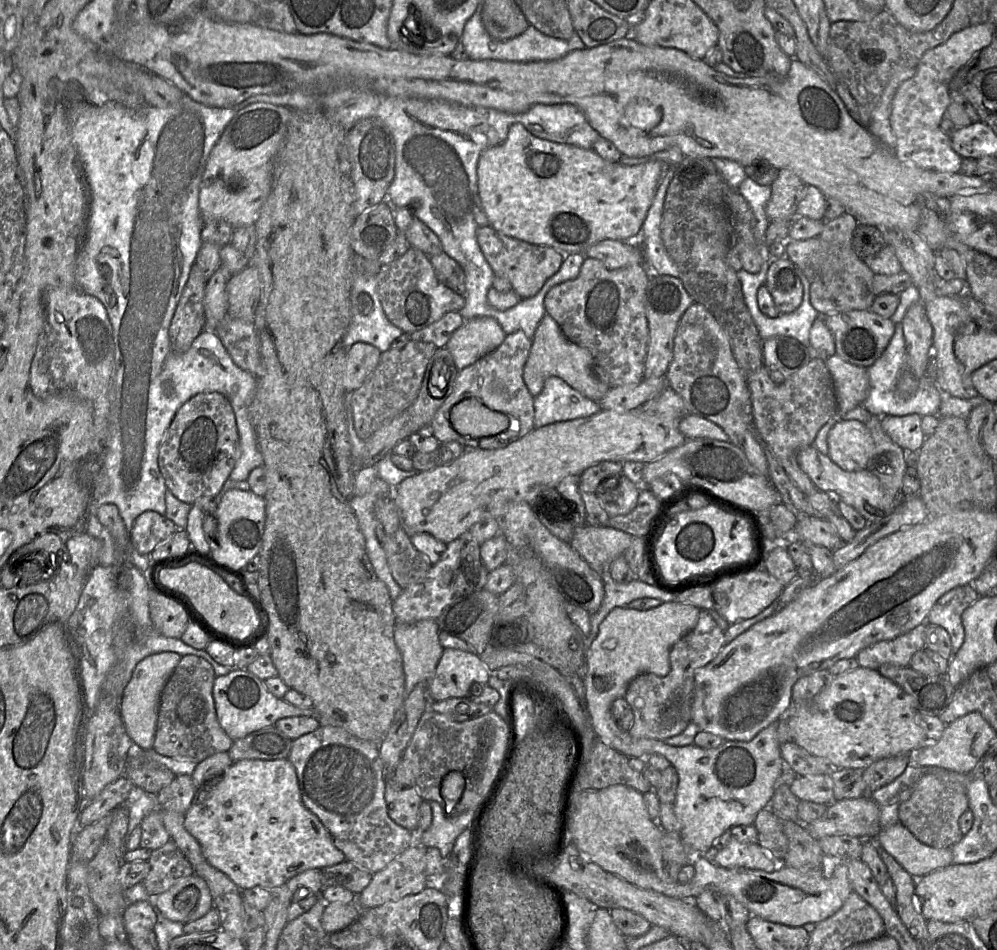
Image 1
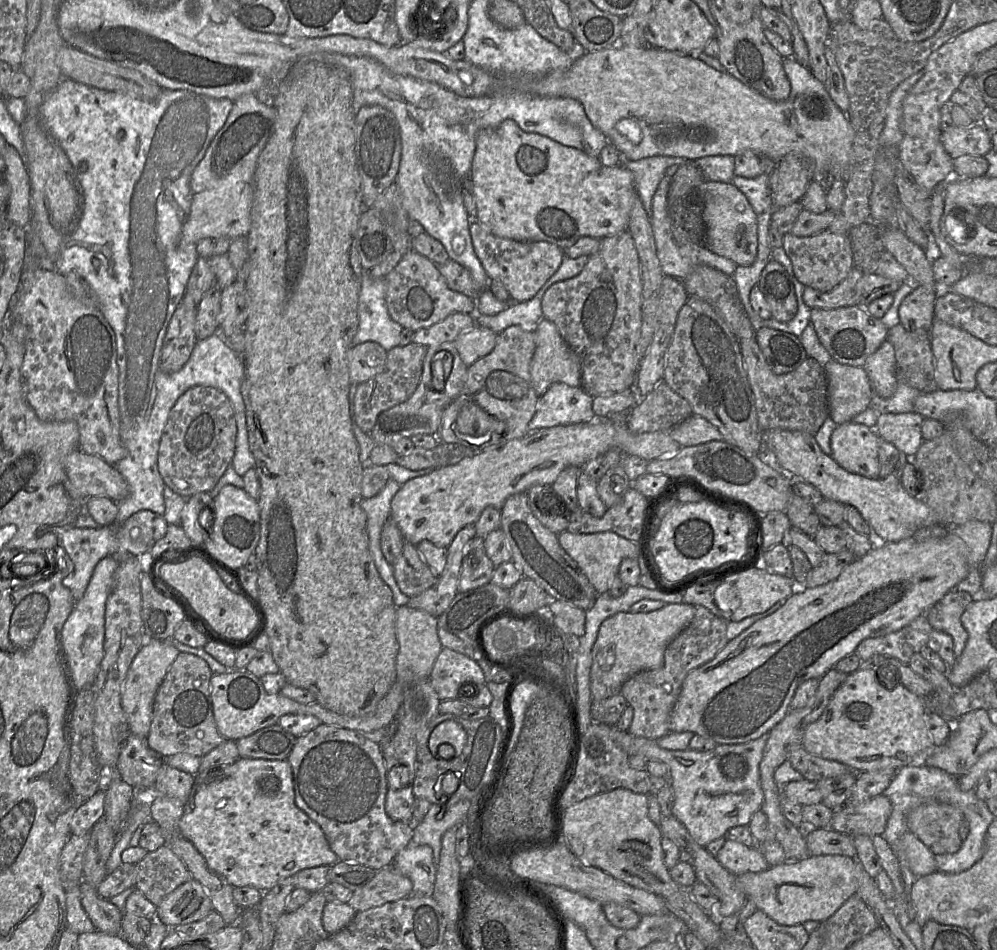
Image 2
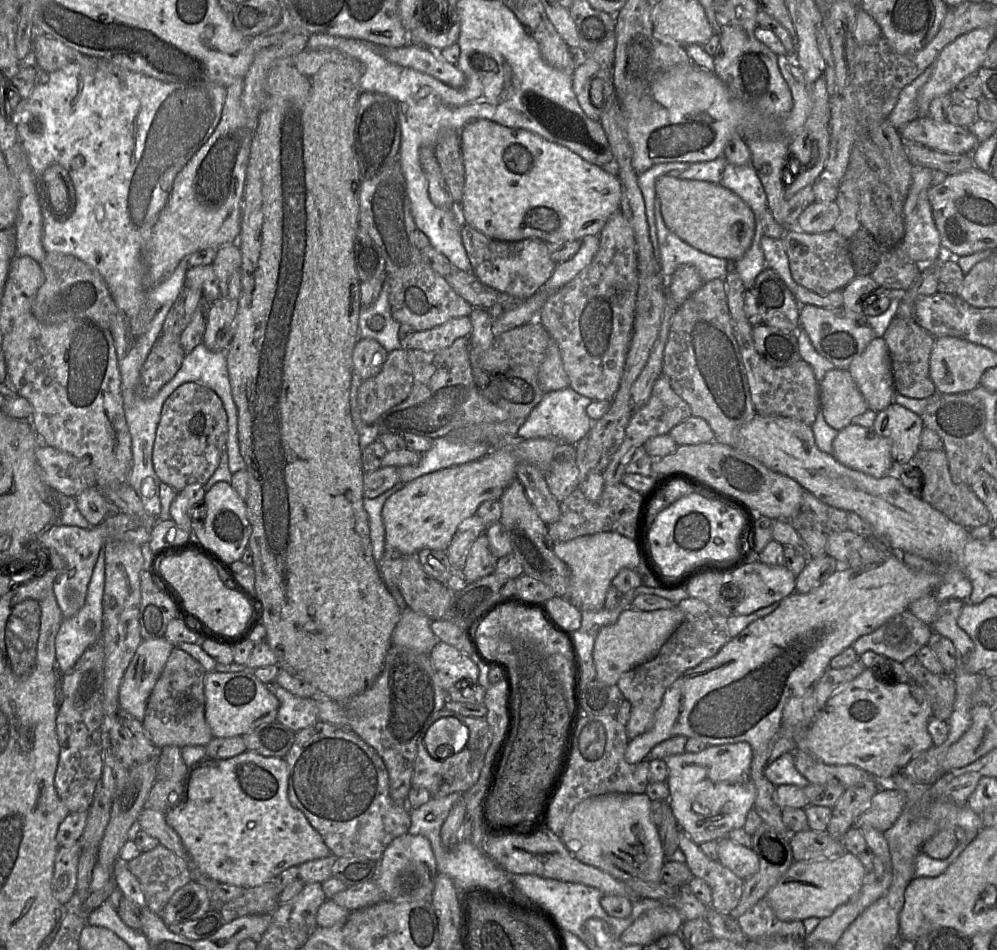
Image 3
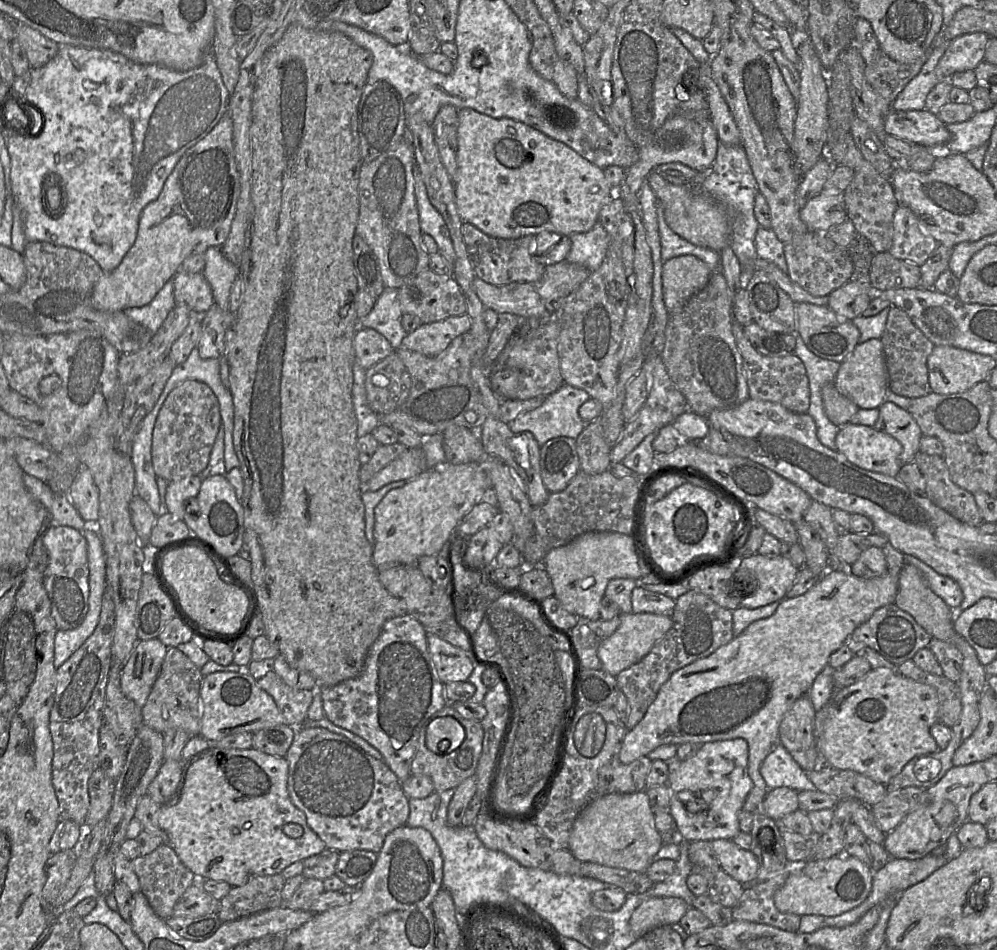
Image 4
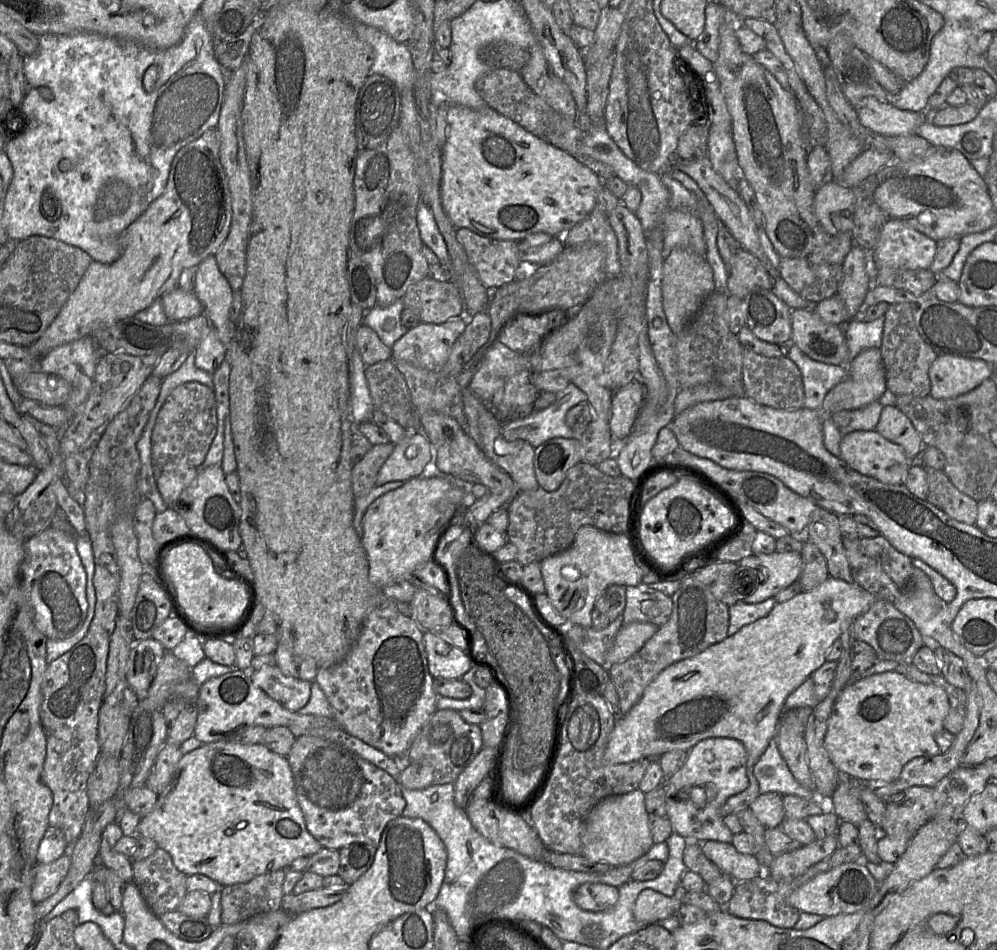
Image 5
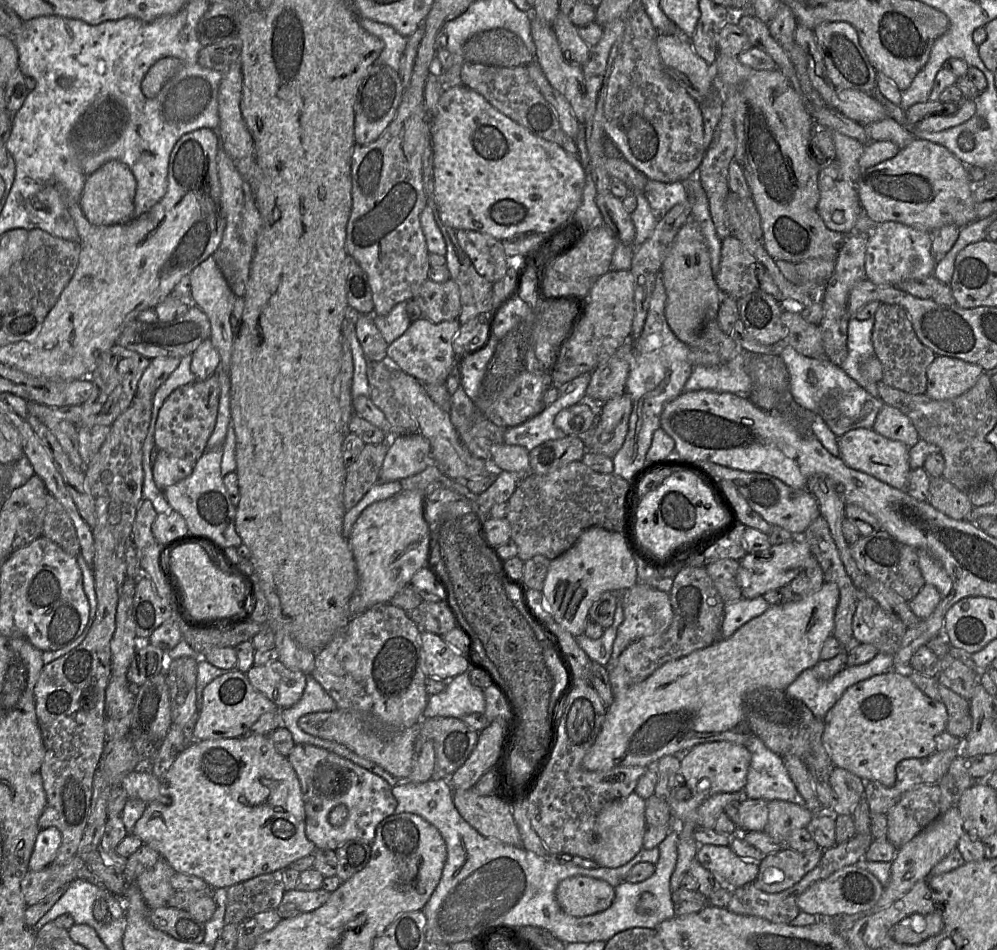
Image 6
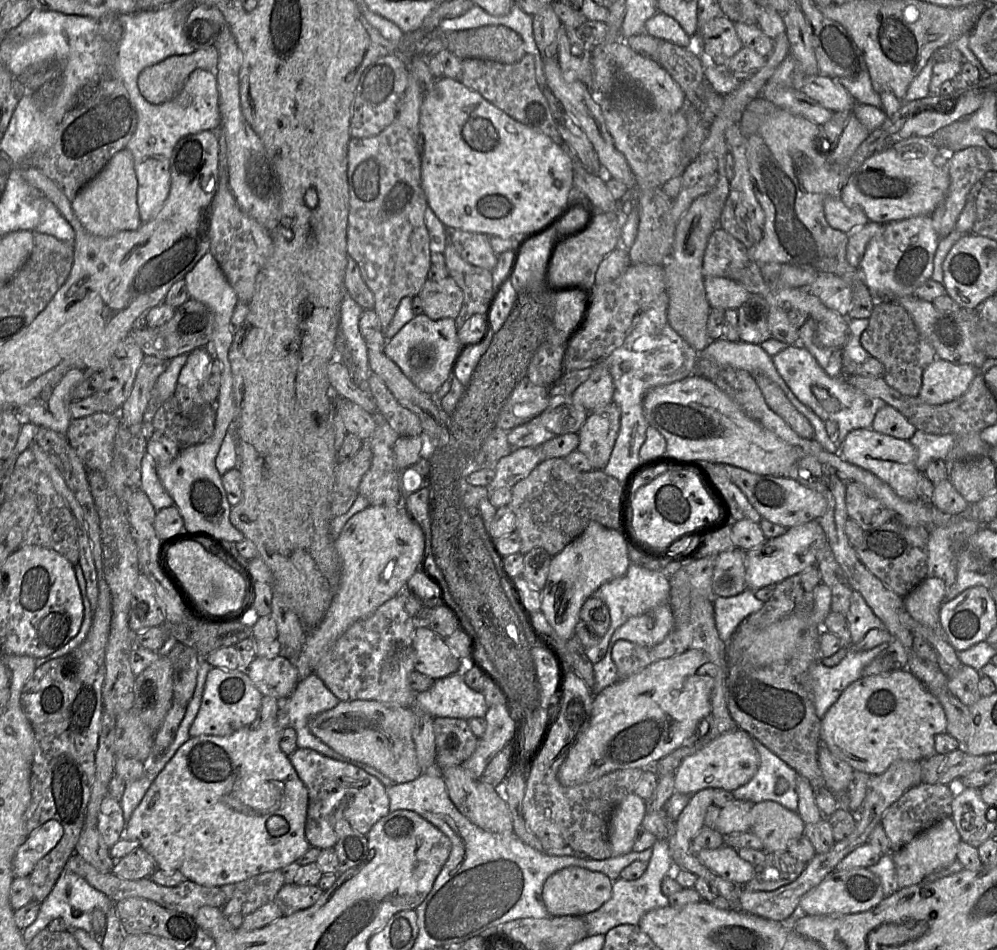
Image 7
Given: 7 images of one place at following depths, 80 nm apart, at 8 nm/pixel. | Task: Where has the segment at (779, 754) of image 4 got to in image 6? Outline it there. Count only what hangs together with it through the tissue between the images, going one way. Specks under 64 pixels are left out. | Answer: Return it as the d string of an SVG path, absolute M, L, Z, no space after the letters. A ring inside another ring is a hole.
M755 735L747 740L745 746L752 755L747 775L747 784L742 790L745 798L755 800L763 799L767 801L781 800L805 807L805 800L794 785L788 770L786 769L782 757L771 751Z

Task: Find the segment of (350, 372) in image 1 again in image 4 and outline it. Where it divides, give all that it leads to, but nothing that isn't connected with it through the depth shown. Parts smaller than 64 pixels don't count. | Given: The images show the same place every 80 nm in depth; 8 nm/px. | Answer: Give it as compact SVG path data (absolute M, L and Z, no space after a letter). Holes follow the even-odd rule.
M359 328L354 335L353 347L355 360L365 370L394 351L389 341L373 328Z

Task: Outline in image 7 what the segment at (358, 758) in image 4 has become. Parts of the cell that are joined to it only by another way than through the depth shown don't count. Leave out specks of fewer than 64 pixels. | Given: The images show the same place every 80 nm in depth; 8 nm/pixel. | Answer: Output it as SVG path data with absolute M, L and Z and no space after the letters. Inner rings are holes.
M297 748L288 757L308 790L305 837L310 846L321 850L335 846L337 835L331 817L338 808L344 809L343 817L351 827L365 836L378 820L390 813L387 788L364 770L308 748Z

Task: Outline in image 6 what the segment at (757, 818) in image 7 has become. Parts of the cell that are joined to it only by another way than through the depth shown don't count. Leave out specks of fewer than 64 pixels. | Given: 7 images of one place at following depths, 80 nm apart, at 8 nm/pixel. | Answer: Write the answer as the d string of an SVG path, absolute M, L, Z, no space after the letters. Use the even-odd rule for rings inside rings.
M781 800L768 802L768 811L764 832L779 844L785 844L793 830L806 828L815 817L806 807Z

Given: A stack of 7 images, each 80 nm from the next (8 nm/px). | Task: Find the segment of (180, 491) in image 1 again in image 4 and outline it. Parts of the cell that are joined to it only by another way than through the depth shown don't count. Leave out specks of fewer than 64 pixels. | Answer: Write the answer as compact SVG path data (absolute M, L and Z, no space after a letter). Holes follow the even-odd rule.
M197 380L176 387L162 406L153 431L152 464L156 476L171 482L200 475L208 466L221 424L220 405L210 387Z

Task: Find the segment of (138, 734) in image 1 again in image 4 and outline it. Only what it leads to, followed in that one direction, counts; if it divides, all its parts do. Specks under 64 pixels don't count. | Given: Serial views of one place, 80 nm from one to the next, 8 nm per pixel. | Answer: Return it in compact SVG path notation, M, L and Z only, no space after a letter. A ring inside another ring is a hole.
M158 638L138 641L121 670L122 692L140 708L159 675L167 649Z

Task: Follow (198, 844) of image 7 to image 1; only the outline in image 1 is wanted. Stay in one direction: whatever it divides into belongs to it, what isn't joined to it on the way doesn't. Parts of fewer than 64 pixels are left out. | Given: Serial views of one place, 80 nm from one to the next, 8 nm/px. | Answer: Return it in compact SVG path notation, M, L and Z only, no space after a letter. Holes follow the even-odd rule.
M288 759L279 760L240 760L233 762L226 770L212 776L196 788L191 806L184 814L185 829L198 841L206 861L224 873L240 890L253 887L274 889L284 885L292 877L309 869L323 869L346 860L345 855L334 844L328 830L319 818L303 804L294 766Z

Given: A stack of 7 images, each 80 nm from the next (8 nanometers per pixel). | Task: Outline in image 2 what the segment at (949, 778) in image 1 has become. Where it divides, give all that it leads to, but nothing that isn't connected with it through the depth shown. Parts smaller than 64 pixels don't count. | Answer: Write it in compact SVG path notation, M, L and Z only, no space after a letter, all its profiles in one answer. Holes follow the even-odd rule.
M924 803L910 810L906 817L908 829L935 855L957 852L962 840L959 826L963 813L946 803Z

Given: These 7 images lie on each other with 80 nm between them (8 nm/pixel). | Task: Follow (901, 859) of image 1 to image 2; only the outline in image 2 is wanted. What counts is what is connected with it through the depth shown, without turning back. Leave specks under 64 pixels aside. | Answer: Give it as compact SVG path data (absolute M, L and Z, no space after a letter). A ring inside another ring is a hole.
M910 831L903 835L903 845L907 866L917 878L937 871L935 854Z

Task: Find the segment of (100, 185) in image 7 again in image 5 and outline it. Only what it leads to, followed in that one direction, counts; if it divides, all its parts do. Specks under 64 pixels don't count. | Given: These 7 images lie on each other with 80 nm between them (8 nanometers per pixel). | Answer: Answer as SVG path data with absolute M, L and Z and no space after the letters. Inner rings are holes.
M111 180L101 189L95 210L95 218L103 220L123 213L130 202L130 187L120 180Z

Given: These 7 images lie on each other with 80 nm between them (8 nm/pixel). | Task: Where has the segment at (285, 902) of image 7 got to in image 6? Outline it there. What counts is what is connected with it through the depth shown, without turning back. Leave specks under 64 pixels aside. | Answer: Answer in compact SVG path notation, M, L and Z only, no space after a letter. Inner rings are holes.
M323 888L313 891L292 889L285 891L277 908L282 919L291 918L301 913L311 912L327 902L331 892Z

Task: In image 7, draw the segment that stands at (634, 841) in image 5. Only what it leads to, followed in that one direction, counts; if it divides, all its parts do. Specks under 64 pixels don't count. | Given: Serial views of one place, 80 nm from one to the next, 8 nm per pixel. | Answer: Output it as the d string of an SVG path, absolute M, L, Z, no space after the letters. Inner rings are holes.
M634 792L614 808L609 819L611 856L620 856L633 851L635 836L645 814L645 800Z

